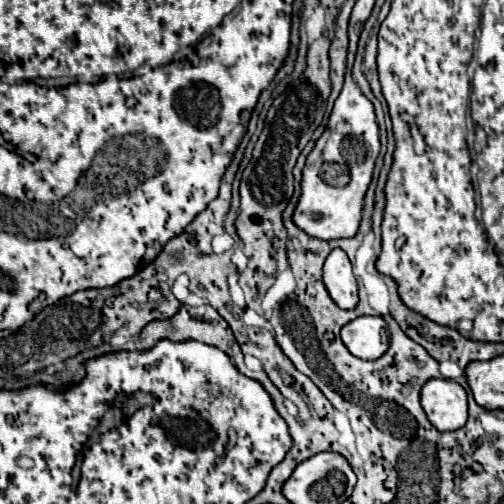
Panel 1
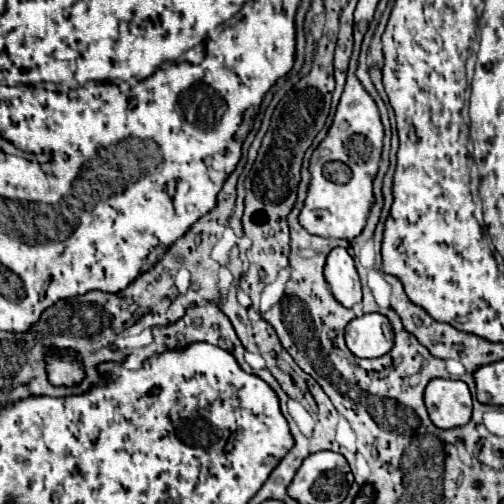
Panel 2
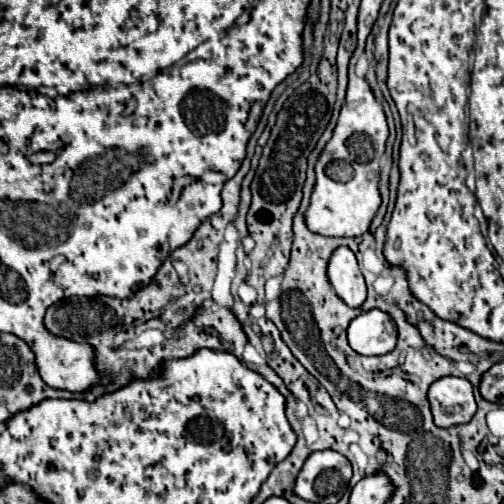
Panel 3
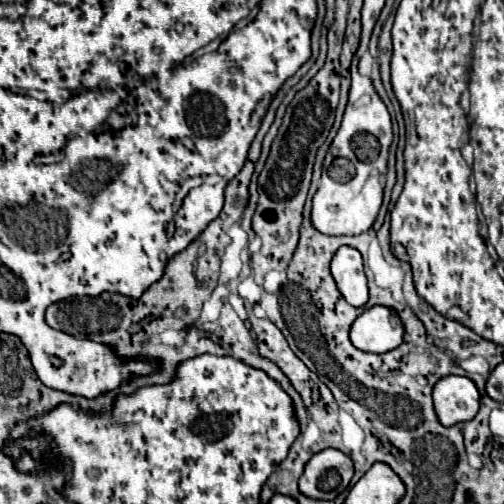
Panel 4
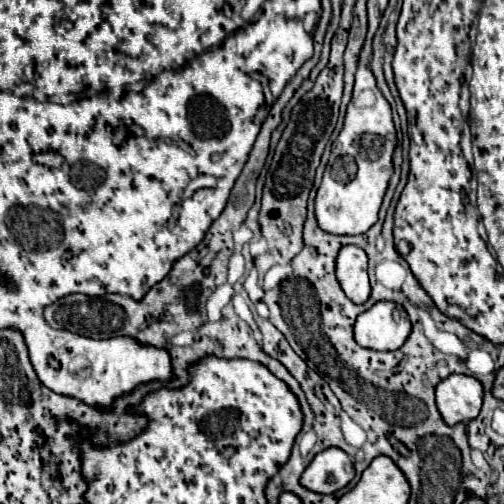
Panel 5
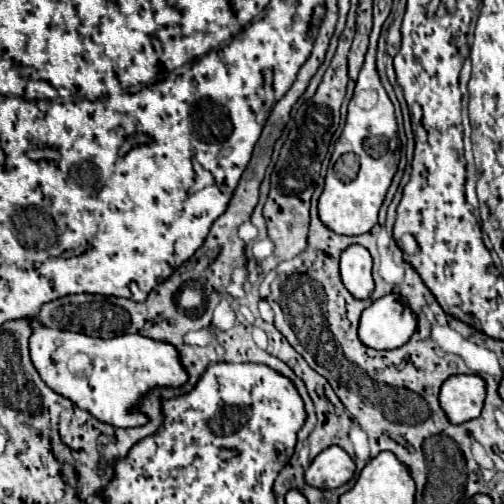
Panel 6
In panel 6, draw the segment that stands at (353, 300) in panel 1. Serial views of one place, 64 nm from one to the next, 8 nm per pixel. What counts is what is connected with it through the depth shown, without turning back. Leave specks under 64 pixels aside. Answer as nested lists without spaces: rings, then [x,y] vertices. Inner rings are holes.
[[[348,246],[340,256],[340,276],[354,298],[366,300],[374,290],[370,252],[364,246]]]

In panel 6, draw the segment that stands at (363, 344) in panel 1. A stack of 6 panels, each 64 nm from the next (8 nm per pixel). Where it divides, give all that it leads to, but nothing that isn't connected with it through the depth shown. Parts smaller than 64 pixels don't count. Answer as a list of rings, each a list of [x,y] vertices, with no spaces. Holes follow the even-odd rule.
[[[388,294],[372,302],[360,316],[358,338],[374,350],[394,350],[410,340],[416,330],[416,316],[404,300]]]

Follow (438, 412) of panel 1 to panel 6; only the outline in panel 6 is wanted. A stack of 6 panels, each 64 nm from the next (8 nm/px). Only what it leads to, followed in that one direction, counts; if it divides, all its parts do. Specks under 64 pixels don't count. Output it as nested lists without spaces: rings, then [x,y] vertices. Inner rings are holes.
[[[476,374],[450,376],[440,388],[440,408],[452,424],[474,420],[482,412],[486,382]]]

